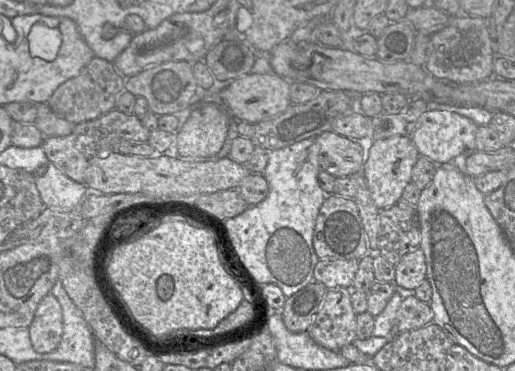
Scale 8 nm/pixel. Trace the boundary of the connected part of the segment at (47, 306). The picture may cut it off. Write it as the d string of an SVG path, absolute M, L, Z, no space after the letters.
M48 293L40 301L28 329L36 352L49 353L57 348L63 333L63 315L61 305L54 295Z

